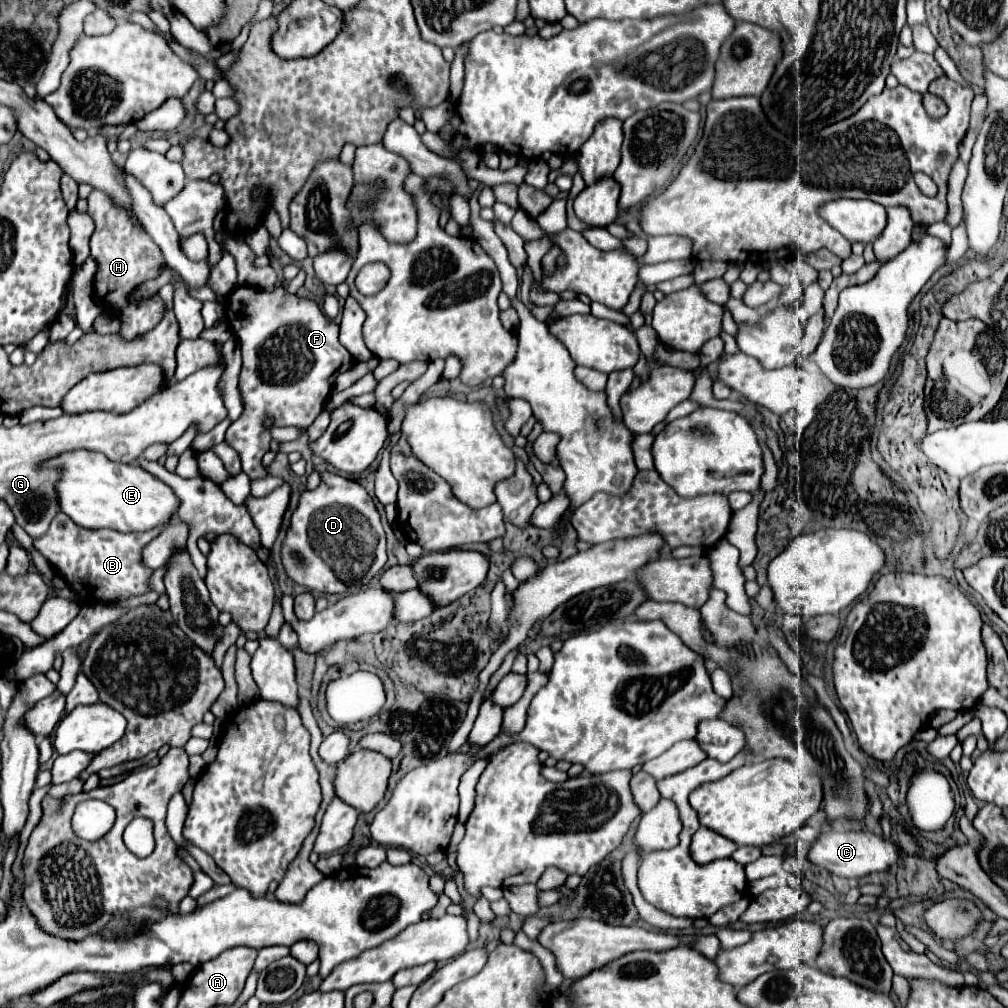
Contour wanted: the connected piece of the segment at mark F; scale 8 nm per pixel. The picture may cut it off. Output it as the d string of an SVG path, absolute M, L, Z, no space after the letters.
M238 286L226 300L226 318L232 326L234 336L242 344L242 372L240 372L240 396L244 412L226 430L226 444L230 444L242 460L242 470L250 478L264 478L266 470L262 466L262 456L270 450L271 436L262 428L264 414L274 416L274 426L300 426L308 428L314 418L324 410L324 402L332 392L338 374L350 370L356 360L338 340L338 324L328 320L314 300L300 300L296 296L284 294L284 288L274 292L254 290Z

